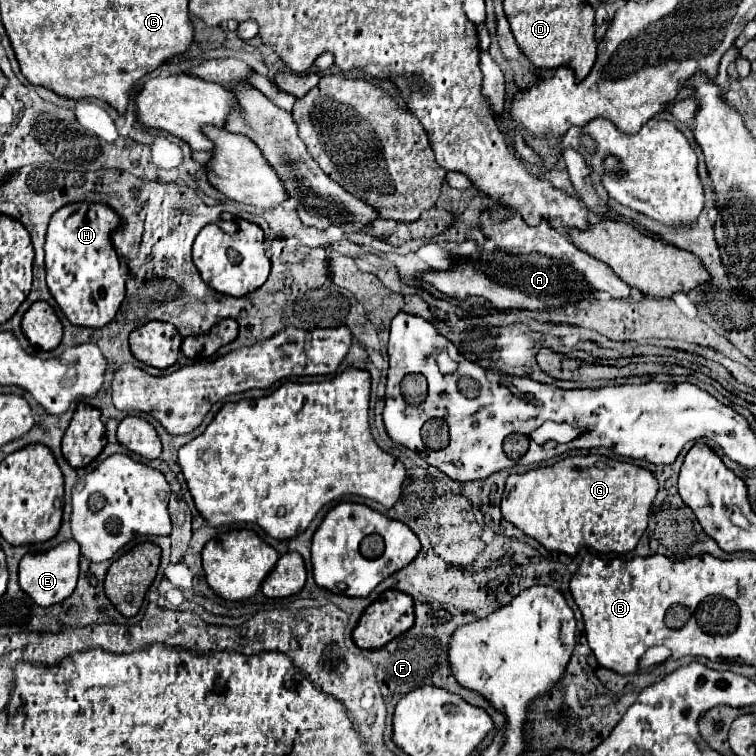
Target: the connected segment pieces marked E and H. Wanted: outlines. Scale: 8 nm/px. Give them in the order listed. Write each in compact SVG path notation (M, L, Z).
M73 540L63 542L43 554L25 554L19 564L21 590L43 608L53 606L71 596L71 592L77 586L77 576L79 576L79 544Z
M87 202L63 206L49 222L45 238L47 286L73 326L107 326L125 298L127 264L117 256L111 242L111 232L117 226L119 216L109 206Z

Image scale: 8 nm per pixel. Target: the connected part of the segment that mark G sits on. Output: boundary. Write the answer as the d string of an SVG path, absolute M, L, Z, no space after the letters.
M599 454L567 456L565 460L559 460L553 466L509 476L501 500L501 512L507 522L515 524L521 532L535 538L547 550L565 552L569 556L575 556L581 548L627 554L635 550L641 534L647 530L647 518L657 490L657 478L653 476L653 472L641 466L617 462Z

